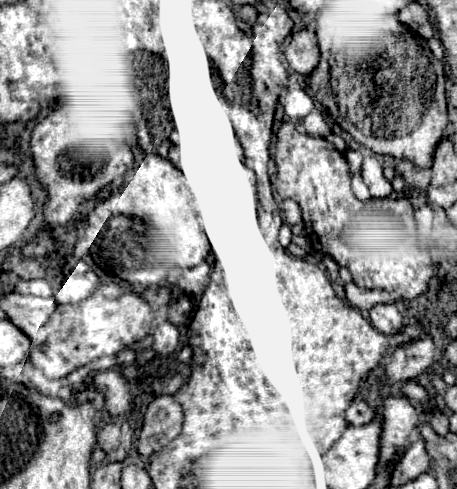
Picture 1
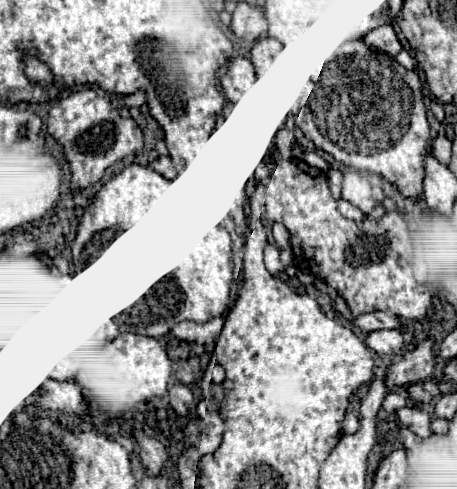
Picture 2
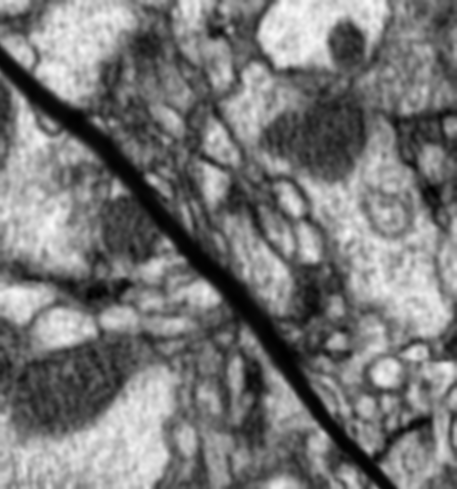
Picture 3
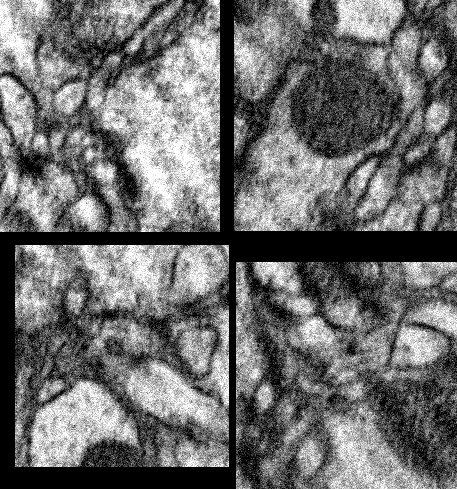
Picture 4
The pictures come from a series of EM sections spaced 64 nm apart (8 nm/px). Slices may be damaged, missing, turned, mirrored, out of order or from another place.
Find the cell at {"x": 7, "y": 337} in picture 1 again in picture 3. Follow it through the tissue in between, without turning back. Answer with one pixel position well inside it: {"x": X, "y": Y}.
{"x": 60, "y": 329}

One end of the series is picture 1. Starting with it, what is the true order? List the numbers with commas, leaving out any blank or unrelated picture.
1, 2, 4, 3

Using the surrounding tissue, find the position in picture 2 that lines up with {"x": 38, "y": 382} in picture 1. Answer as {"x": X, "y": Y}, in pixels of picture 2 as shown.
{"x": 64, "y": 430}

